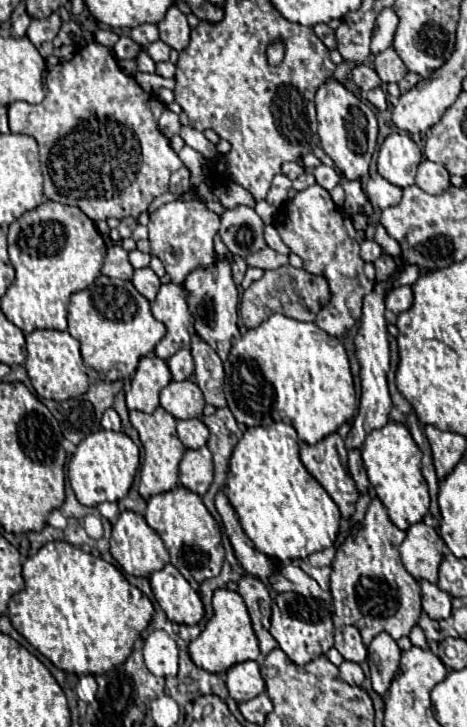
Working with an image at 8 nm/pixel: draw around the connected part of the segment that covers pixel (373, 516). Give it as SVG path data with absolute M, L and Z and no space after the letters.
M374 497L364 519L354 525L350 533L352 543L342 543L332 561L330 589L334 597L334 611L342 623L356 625L360 629L366 645L370 645L380 631L386 631L392 639L408 635L422 613L420 585L404 569L398 553L404 537L406 533L390 521L382 501Z

